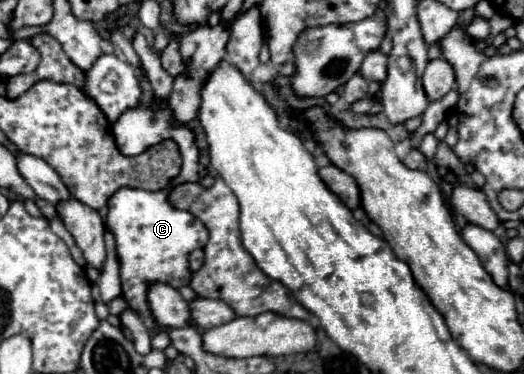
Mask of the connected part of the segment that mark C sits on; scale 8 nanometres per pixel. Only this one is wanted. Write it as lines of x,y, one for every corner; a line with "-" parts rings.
130,188
130,194
114,194
108,202
106,226
116,236
122,294
128,306
142,316
150,316
146,304
146,282
166,282
174,288
188,284
188,254
196,248
204,248
208,242
208,230
204,224
188,210
174,208
168,200
168,192
170,190
146,192

